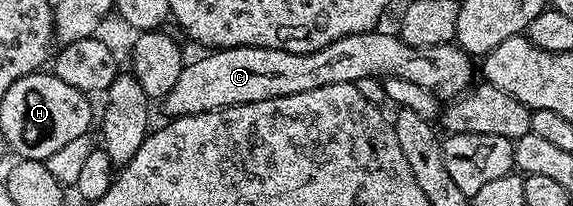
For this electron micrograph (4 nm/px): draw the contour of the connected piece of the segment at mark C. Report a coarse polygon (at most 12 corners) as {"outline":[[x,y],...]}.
{"outline":[[372,30],[316,52],[211,50],[168,117],[396,76],[459,98],[472,57]]}

